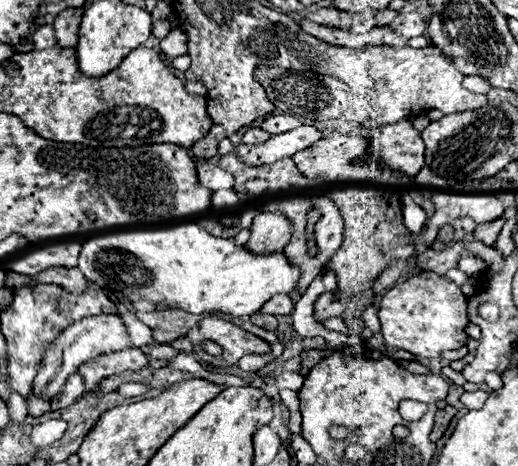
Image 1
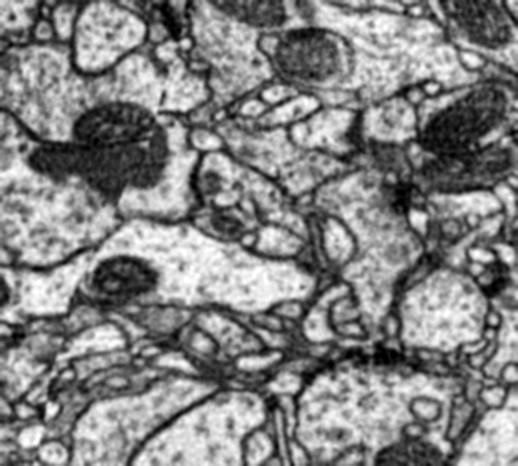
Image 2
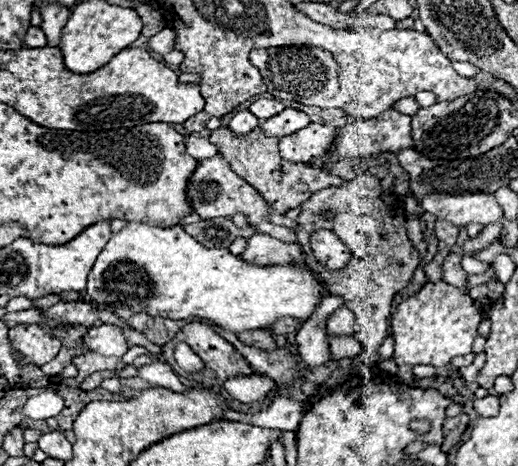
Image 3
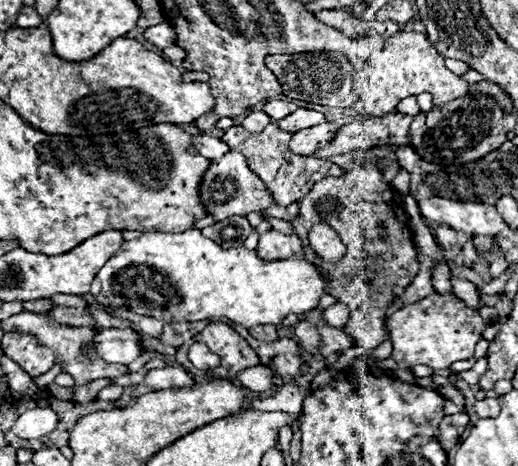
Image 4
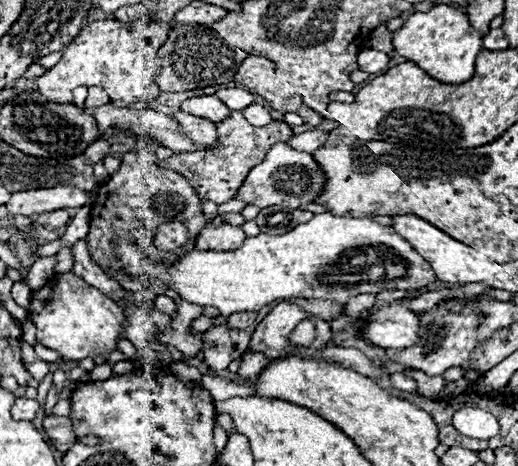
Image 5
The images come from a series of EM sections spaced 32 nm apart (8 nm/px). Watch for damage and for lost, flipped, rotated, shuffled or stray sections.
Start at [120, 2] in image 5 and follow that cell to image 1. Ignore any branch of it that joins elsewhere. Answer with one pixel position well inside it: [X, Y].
[410, 25]

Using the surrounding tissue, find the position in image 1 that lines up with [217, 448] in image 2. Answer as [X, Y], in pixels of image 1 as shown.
[230, 445]

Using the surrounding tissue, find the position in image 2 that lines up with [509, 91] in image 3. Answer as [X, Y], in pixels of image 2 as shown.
[513, 84]

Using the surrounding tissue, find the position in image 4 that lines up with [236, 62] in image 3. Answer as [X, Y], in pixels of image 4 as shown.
[249, 66]

